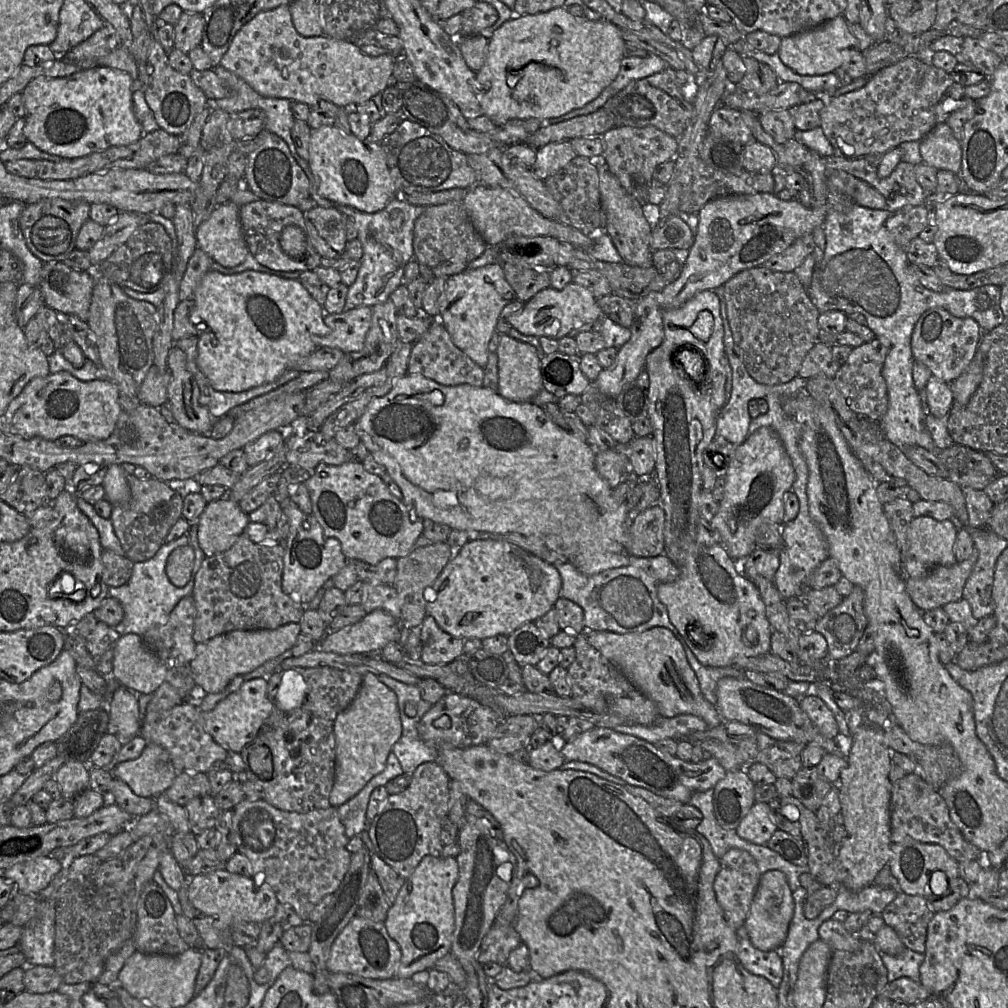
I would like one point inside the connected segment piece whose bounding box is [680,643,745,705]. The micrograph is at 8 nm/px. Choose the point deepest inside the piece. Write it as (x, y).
(708, 677)

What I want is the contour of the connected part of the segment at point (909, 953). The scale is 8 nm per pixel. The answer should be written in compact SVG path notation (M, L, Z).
M906 948L897 955L889 955L879 951L879 956L887 969L889 982L901 977L906 977L914 982L921 983L919 969L925 958L923 953L918 953Z

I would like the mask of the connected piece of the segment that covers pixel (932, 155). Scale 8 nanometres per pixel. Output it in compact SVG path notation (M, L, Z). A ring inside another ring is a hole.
M946 122L936 124L920 141L922 162L938 170L959 174L962 166L962 149Z

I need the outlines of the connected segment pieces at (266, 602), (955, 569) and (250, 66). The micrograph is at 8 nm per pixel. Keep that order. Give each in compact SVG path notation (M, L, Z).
M245 534L227 551L206 557L192 591L196 605L195 643L233 630L277 629L289 623L299 623L305 606L282 590L283 558L283 543L256 544Z
M974 546L964 561L950 566L935 566L923 578L907 578L906 589L912 601L920 610L928 611L962 599L964 586L978 556L978 549Z
M290 5L255 15L236 33L220 60L220 66L243 79L263 97L302 102L309 107L327 101L347 110L372 100L393 84L394 64L394 55L370 57L352 41L326 35L300 35L293 24Z

